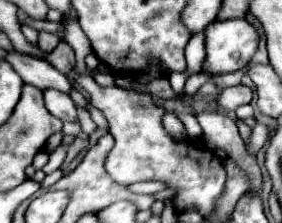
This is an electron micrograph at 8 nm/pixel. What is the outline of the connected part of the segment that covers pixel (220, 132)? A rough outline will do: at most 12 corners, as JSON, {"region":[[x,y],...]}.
{"region":[[214,111],[196,113],[206,145],[224,149],[248,177],[248,191],[262,187],[256,157],[236,123]]}

